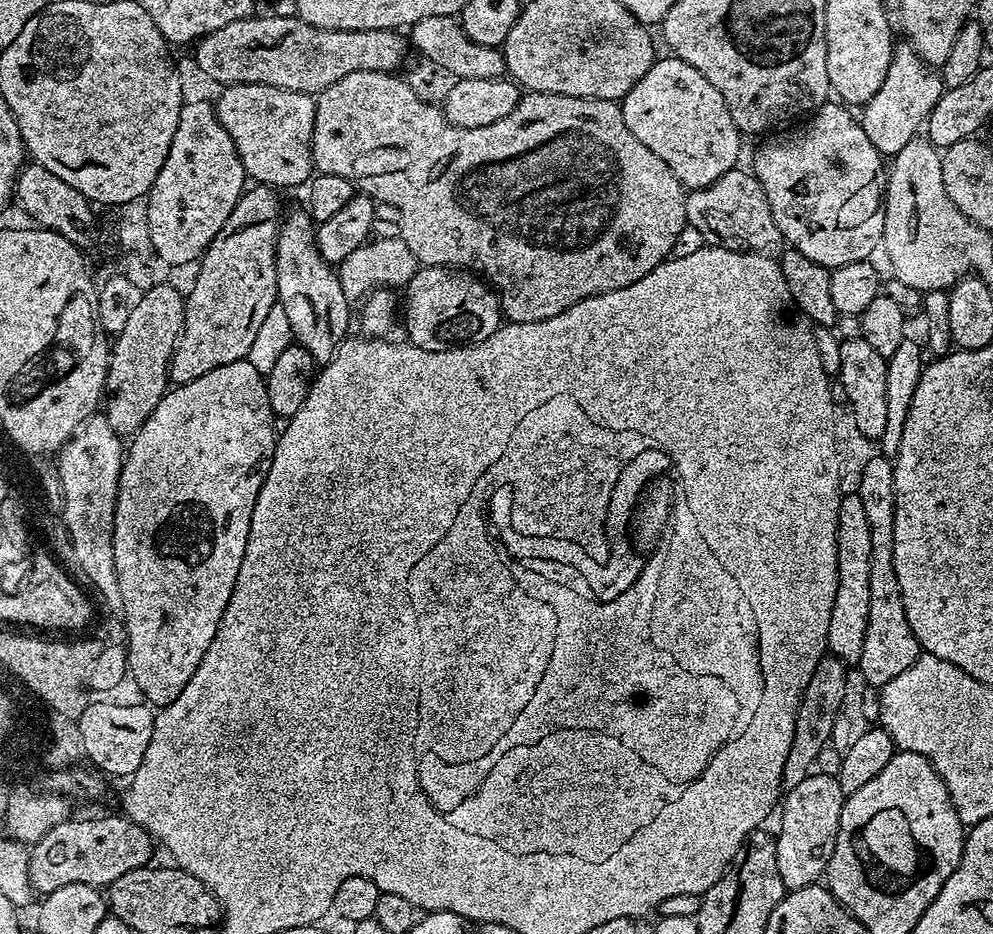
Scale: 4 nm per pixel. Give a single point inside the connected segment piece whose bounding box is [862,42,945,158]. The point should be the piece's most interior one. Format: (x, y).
(907, 97)

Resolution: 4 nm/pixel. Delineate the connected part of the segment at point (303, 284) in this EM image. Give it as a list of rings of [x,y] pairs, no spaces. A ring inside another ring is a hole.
[[[300,206],[283,217],[276,239],[278,303],[290,318],[293,341],[310,352],[317,365],[329,364],[344,343],[348,332],[348,304],[337,269],[326,263],[316,244],[317,225],[307,207]],[[348,332],[348,333],[347,333]]]

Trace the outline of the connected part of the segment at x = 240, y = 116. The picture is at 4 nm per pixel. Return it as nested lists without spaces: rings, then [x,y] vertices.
[[[230,84],[214,100],[214,107],[226,134],[234,138],[245,173],[255,183],[280,190],[280,92],[276,92],[277,88],[265,84]]]

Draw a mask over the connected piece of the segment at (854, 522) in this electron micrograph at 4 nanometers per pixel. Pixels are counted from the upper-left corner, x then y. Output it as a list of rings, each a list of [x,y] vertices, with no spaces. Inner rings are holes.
[[[859,494],[841,495],[840,505],[838,506],[838,530],[836,531],[836,545],[838,546],[838,586],[834,594],[834,606],[830,610],[830,630],[828,631],[827,651],[844,661],[849,666],[859,665],[862,658],[862,642],[866,642],[866,622],[870,618],[870,550],[874,550],[873,544],[870,543],[870,522],[866,519],[866,510],[862,506],[862,498]]]

